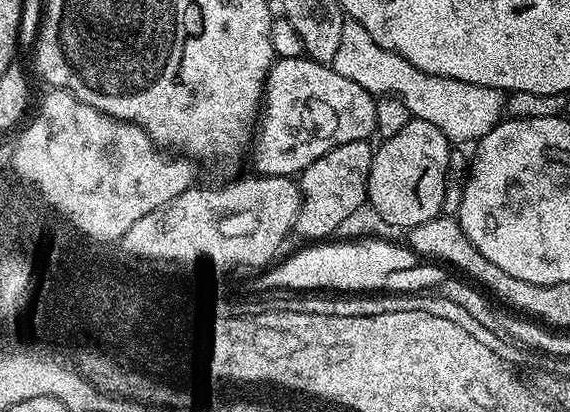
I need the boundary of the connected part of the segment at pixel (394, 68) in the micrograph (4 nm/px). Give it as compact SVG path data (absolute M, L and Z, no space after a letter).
M347 18L340 32L340 48L336 48L332 65L336 72L340 72L340 76L348 76L348 80L360 84L360 88L369 94L398 98L406 105L411 116L428 120L428 124L436 124L436 128L440 128L440 132L444 132L452 144L477 143L504 118L503 91L468 84L464 80L420 76L419 70L408 64L404 56L380 48L376 40L368 36L368 28L364 28L364 24L354 18Z

